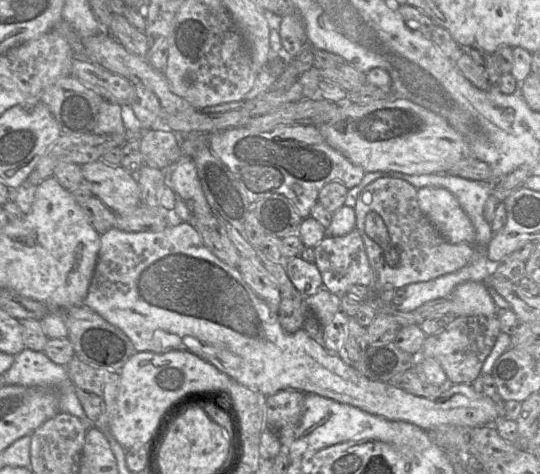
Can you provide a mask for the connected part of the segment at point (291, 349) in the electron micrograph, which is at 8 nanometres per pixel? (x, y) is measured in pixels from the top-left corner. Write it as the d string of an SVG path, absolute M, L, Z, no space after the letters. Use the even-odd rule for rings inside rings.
M182 222L179 225L169 227L160 232L125 232L112 227L102 234L95 273L83 304L98 313L107 322L122 330L130 339L137 352L167 353L175 350L192 352L214 365L231 379L265 396L273 395L280 390L299 390L303 393L316 393L341 403L350 404L388 420L415 424L425 431L430 431L438 427L463 426L475 428L484 425L494 425L496 421L505 417L504 401L499 398L487 397L482 392L476 391L471 384L448 384L438 397L425 398L414 396L391 385L389 382L373 381L366 378L346 358L328 351L321 341L311 338L302 328L293 334L285 332L279 323L278 313L271 311L266 302L251 289L243 279L238 268L224 263L208 249L199 232L189 222Z

